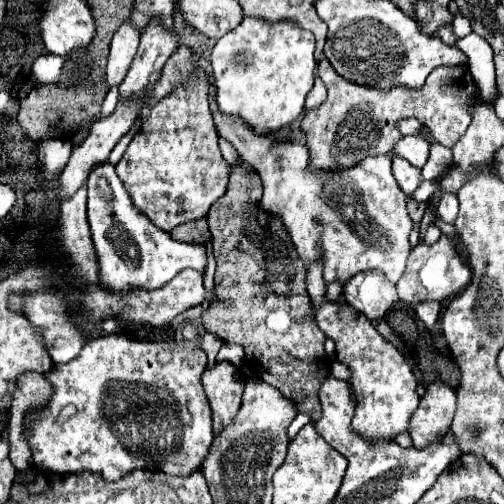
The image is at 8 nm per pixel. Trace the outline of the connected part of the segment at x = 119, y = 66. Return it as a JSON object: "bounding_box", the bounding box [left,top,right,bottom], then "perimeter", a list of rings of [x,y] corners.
{"bounding_box":[106,20,140,88],"perimeter":[[[128,20],[128,24],[122,24],[120,30],[114,34],[112,46],[110,46],[110,56],[108,56],[108,66],[106,66],[108,88],[118,86],[124,80],[124,76],[134,60],[138,40],[140,40],[140,34],[136,32],[136,28],[132,28],[130,20]]]}

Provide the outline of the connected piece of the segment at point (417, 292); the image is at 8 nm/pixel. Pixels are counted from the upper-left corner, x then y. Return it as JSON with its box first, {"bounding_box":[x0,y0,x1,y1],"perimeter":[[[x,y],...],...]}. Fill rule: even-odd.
{"bounding_box":[396,234,472,306],"perimeter":[[[442,234],[442,238],[436,244],[432,244],[432,246],[420,242],[416,248],[412,248],[412,252],[408,256],[406,272],[396,282],[396,288],[398,288],[400,300],[414,306],[414,304],[418,304],[418,302],[422,302],[426,298],[428,300],[434,298],[436,302],[442,302],[444,298],[450,298],[450,296],[458,294],[462,288],[466,288],[470,278],[472,278],[472,272],[464,264],[458,248],[454,246],[454,242],[448,236]]]}

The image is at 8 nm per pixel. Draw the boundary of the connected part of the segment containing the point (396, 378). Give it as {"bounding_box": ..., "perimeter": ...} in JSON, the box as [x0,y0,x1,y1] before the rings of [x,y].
{"bounding_box":[306,264,418,440],"perimeter":[[[312,264],[308,268],[306,286],[312,302],[318,302],[320,308],[316,312],[316,324],[325,336],[336,340],[336,358],[352,370],[350,386],[356,396],[356,416],[352,420],[352,428],[362,432],[366,438],[386,438],[392,440],[396,434],[408,428],[408,420],[418,406],[416,394],[416,378],[406,364],[404,356],[384,340],[366,316],[356,312],[352,306],[336,308],[336,302],[324,302],[326,284],[320,280],[320,268]]]}

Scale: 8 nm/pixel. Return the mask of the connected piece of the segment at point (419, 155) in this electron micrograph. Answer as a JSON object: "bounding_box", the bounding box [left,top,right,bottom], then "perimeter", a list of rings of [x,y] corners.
{"bounding_box":[392,136,430,168],"perimeter":[[[402,136],[396,142],[392,154],[408,160],[416,168],[422,168],[428,160],[428,150],[430,150],[430,144],[422,136]]]}

